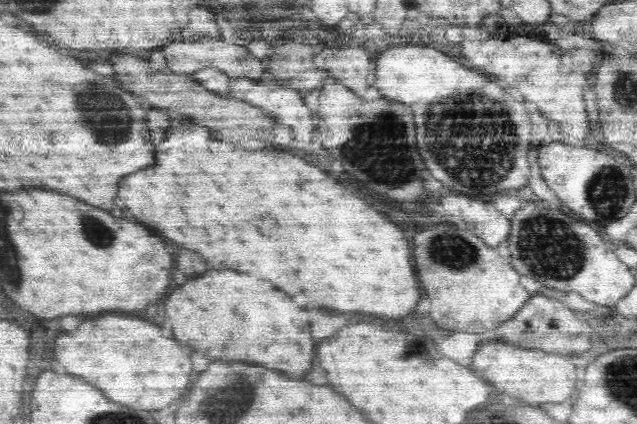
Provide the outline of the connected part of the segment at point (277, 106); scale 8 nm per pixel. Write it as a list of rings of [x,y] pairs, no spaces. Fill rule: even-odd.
[[[234,79],[230,83],[230,97],[236,99],[236,101],[242,101],[242,103],[246,101],[246,105],[252,105],[252,107],[260,109],[266,117],[270,117],[270,121],[274,125],[288,127],[290,133],[292,133],[292,137],[294,137],[294,141],[298,141],[295,145],[307,145],[312,141],[312,137],[314,136],[312,113],[300,101],[300,97],[296,95],[296,91],[282,89],[282,87],[262,87],[262,85],[256,85],[252,81],[246,81],[246,79]]]

